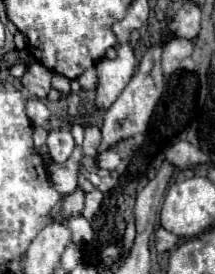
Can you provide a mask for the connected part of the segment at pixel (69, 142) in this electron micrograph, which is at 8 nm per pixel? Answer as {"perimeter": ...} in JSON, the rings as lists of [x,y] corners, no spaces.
{"perimeter":[[[49,130],[49,134],[47,134],[47,148],[49,148],[49,154],[51,154],[53,162],[65,162],[69,158],[73,146],[75,146],[75,140],[73,140],[71,132]]]}

